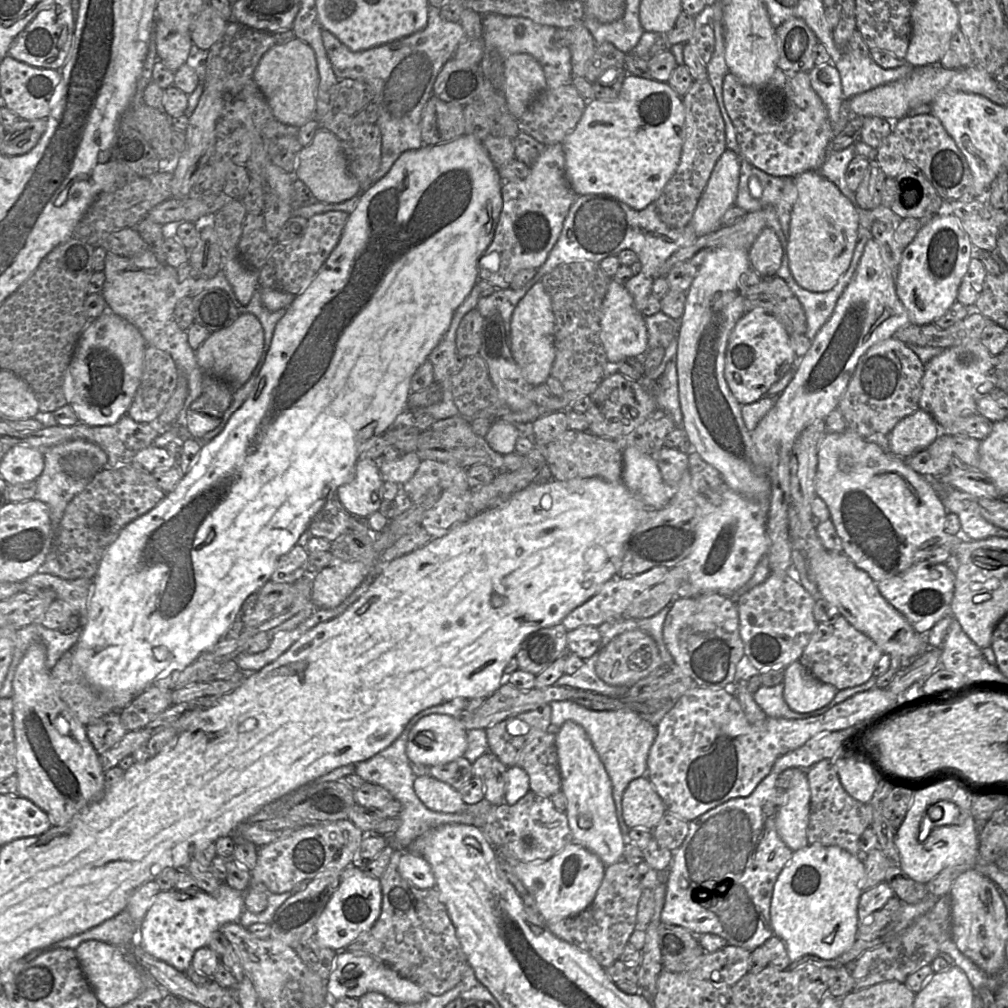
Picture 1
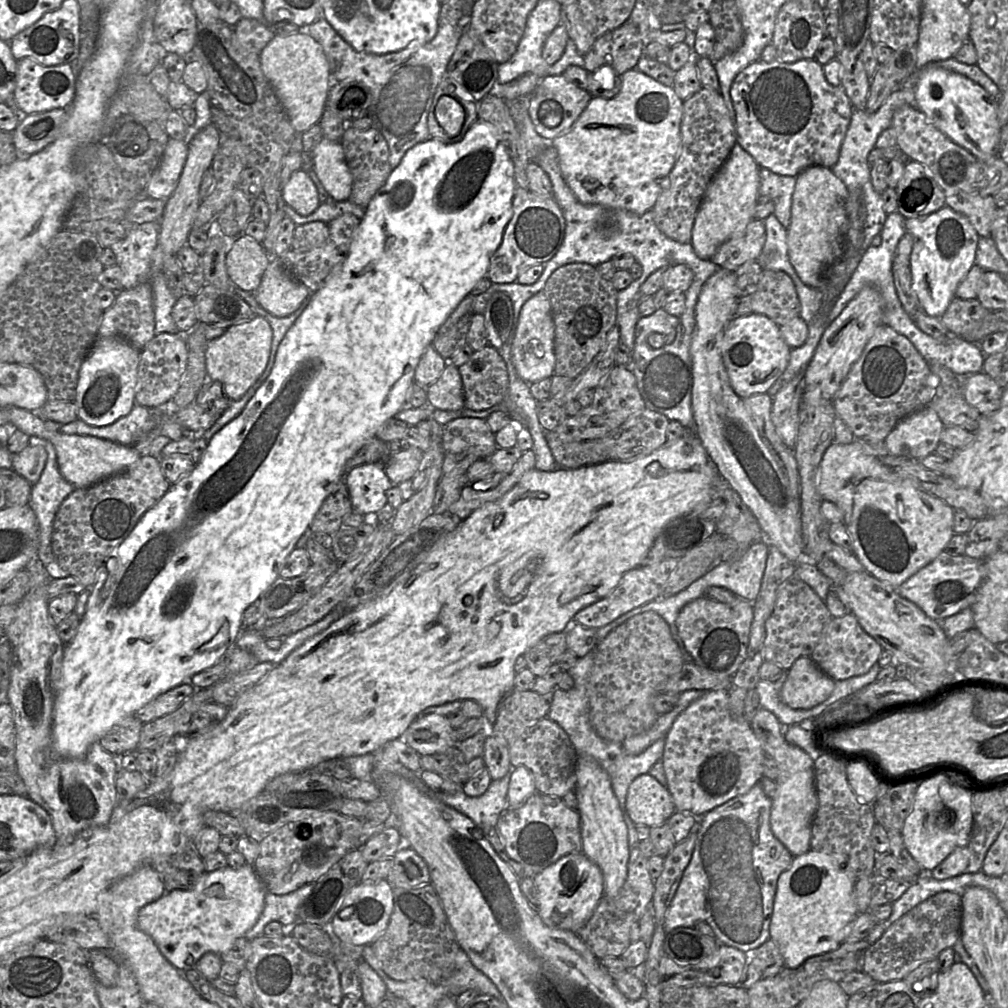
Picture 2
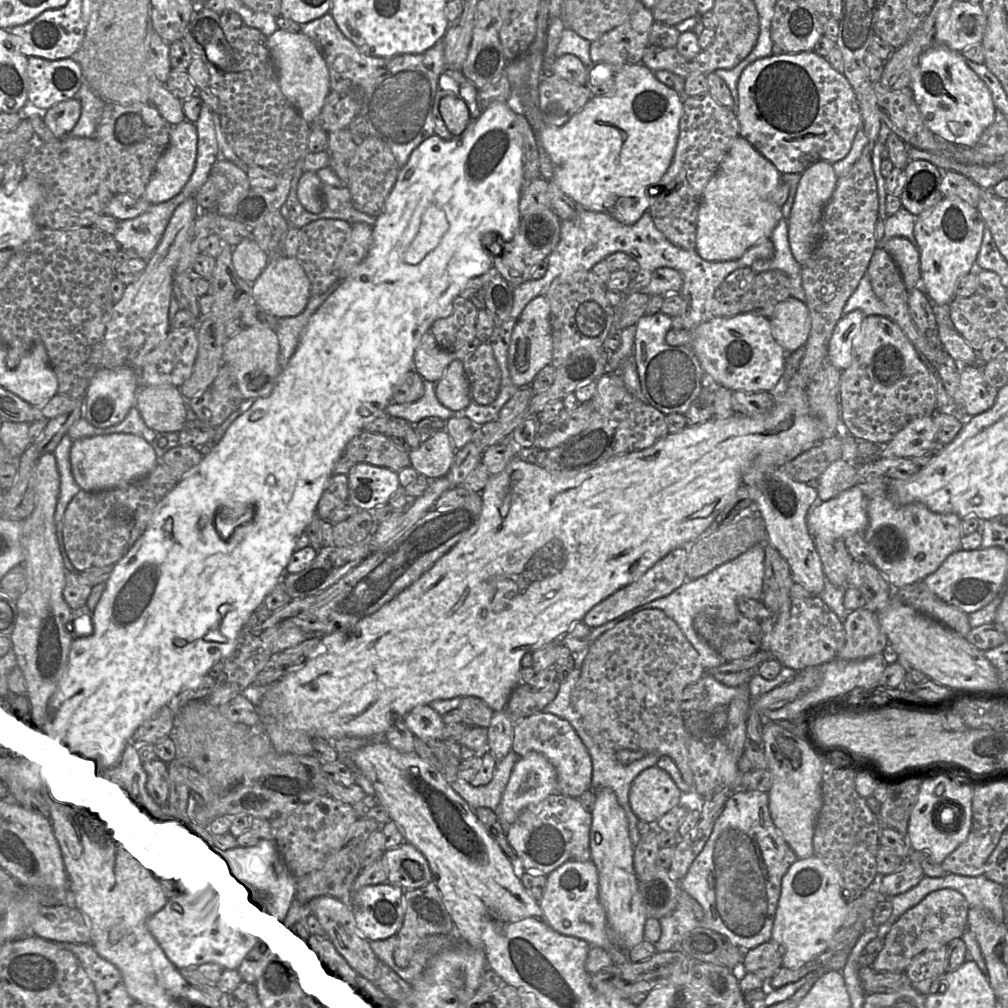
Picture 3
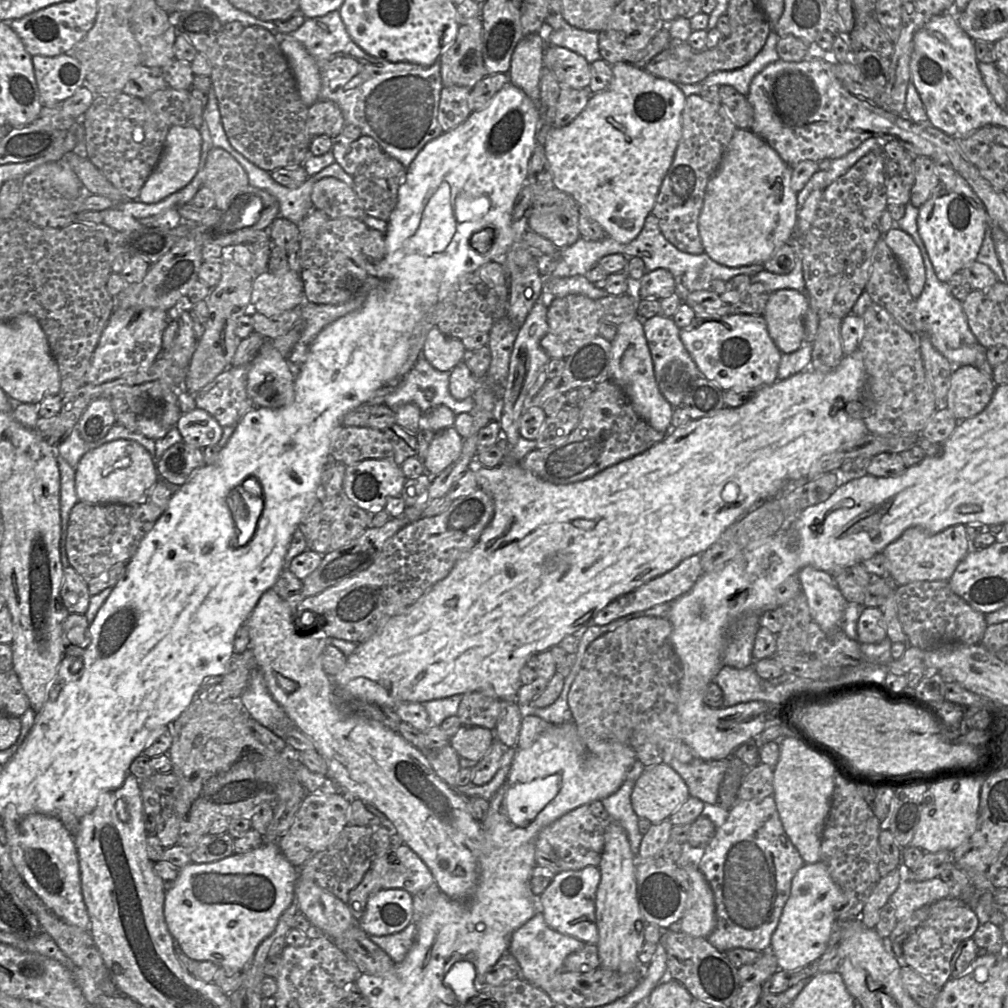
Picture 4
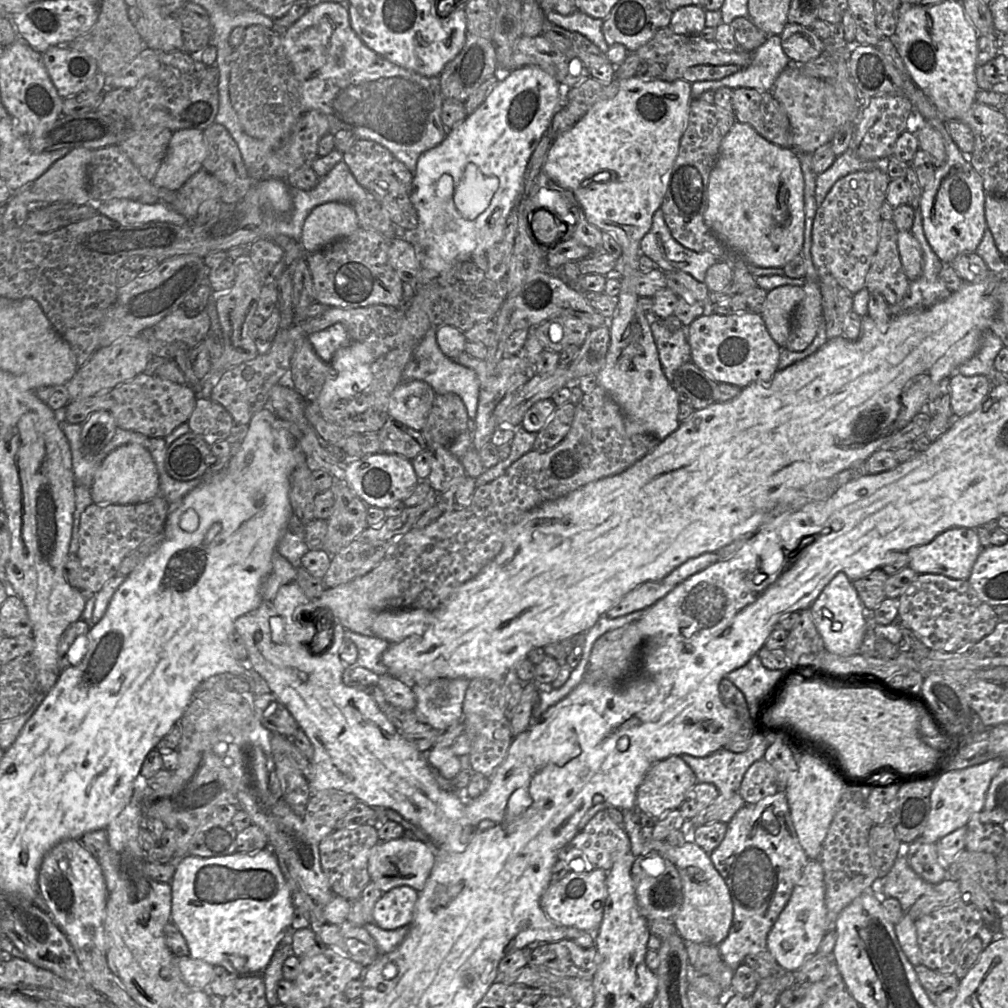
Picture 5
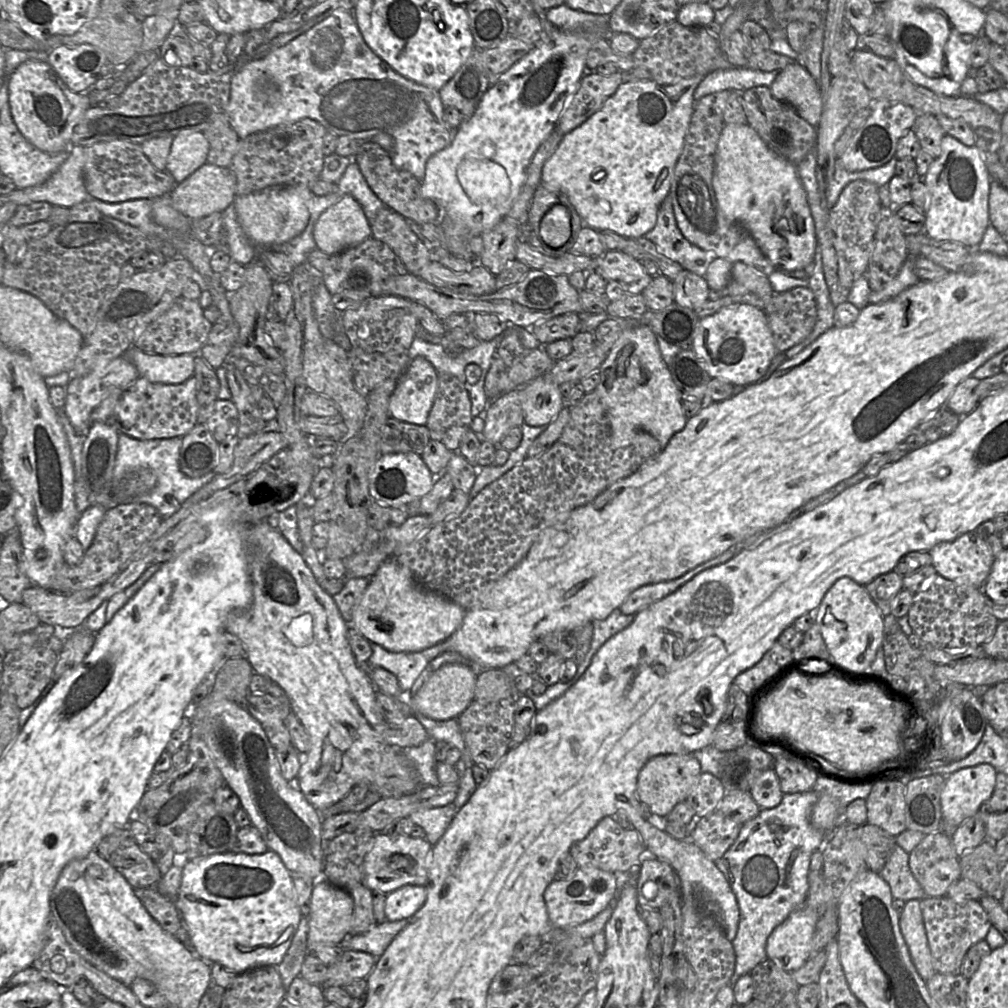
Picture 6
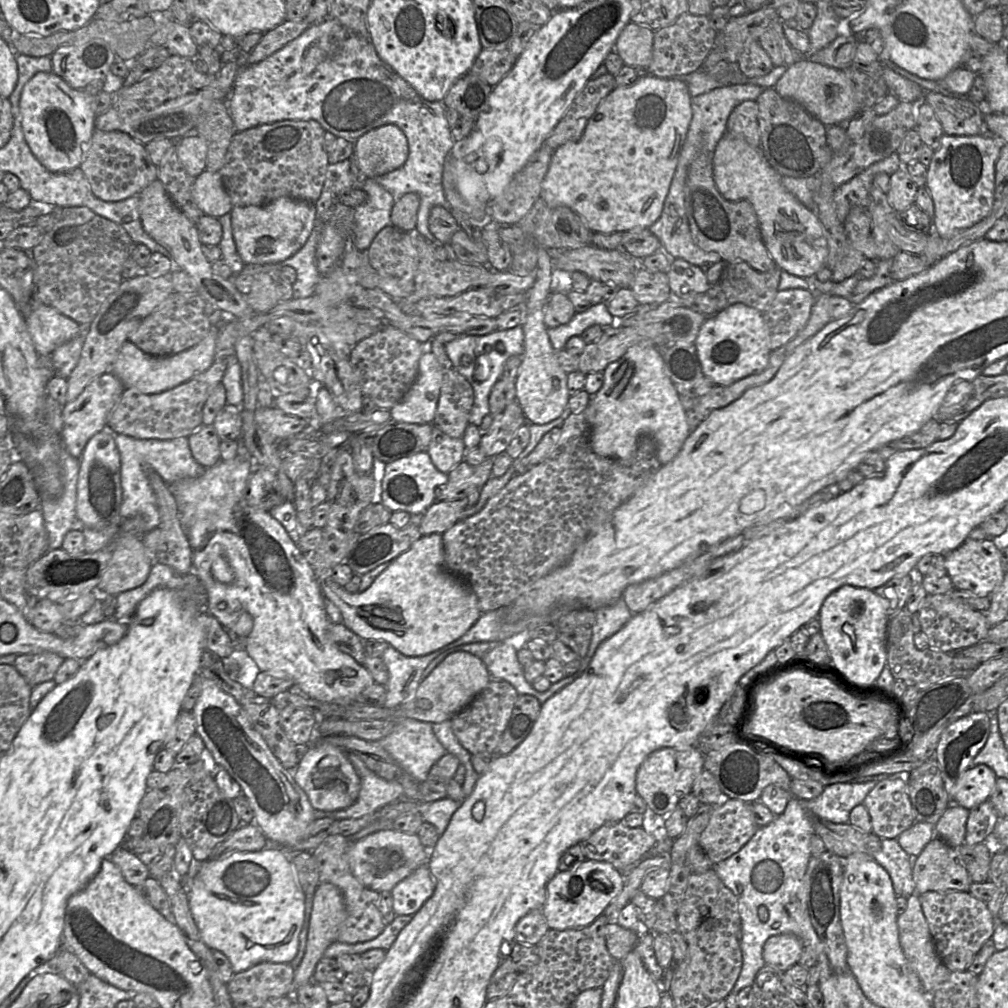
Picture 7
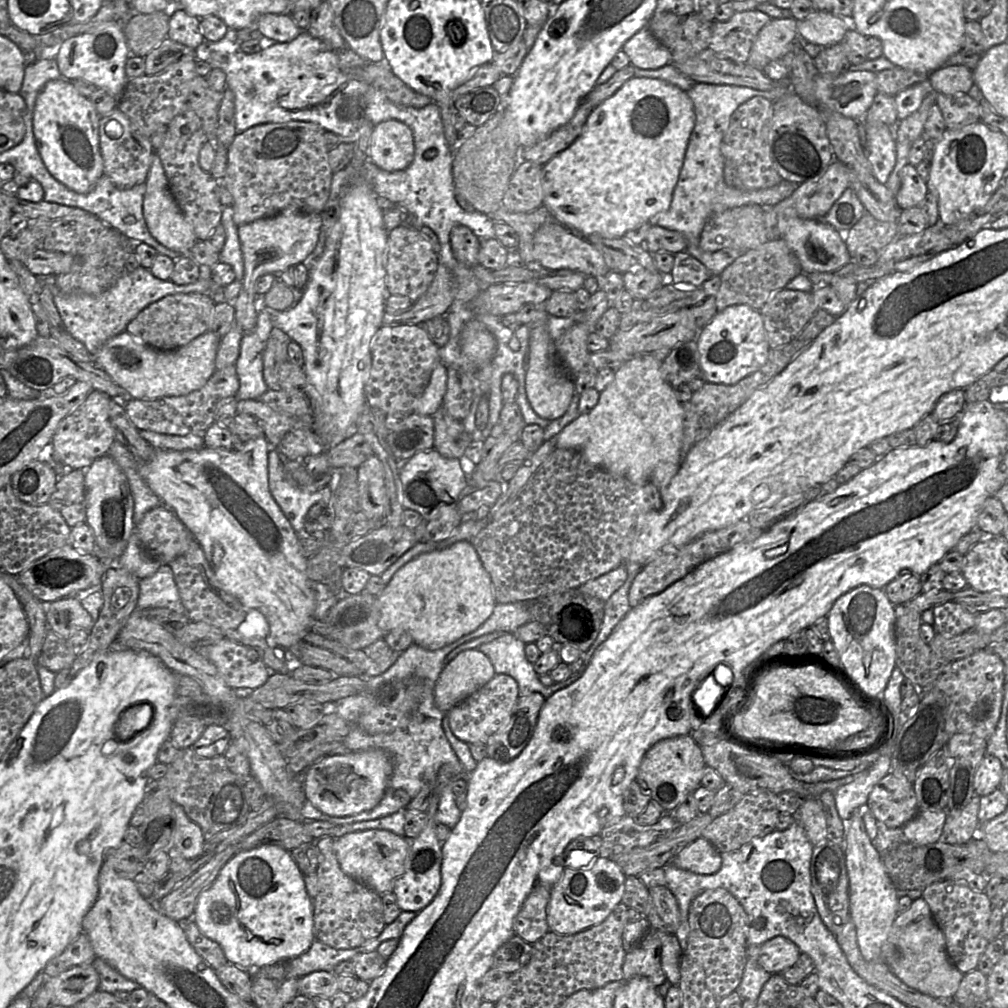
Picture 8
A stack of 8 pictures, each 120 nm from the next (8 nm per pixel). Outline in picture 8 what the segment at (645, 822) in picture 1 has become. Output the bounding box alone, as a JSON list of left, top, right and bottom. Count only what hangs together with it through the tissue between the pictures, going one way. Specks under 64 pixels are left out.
[638,735,705,813]

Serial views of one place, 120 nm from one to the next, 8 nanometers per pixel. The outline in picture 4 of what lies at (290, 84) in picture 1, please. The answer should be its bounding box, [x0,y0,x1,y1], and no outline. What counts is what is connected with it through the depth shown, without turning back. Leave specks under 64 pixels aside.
[276,33,321,106]

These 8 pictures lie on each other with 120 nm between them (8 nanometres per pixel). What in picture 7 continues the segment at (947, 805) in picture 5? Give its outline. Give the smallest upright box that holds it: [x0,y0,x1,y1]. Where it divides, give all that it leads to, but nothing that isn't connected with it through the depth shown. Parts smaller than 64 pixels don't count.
[951,764,996,810]

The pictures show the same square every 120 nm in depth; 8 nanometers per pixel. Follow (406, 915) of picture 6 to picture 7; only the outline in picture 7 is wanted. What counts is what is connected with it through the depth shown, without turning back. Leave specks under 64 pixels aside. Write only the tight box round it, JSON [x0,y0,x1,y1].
[393,864,436,915]

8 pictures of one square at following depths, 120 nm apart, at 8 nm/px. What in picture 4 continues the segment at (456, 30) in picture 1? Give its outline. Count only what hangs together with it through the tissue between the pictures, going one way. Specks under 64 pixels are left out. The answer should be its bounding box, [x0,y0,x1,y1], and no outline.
[291,10,444,168]

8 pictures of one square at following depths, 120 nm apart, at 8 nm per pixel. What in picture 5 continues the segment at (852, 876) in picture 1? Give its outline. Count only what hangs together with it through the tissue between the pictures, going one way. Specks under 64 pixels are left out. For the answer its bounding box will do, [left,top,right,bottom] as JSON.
[767,858,826,970]

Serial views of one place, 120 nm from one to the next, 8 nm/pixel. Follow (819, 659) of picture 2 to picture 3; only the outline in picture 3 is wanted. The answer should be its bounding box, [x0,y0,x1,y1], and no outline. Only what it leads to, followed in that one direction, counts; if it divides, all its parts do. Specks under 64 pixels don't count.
[837,609,888,661]

